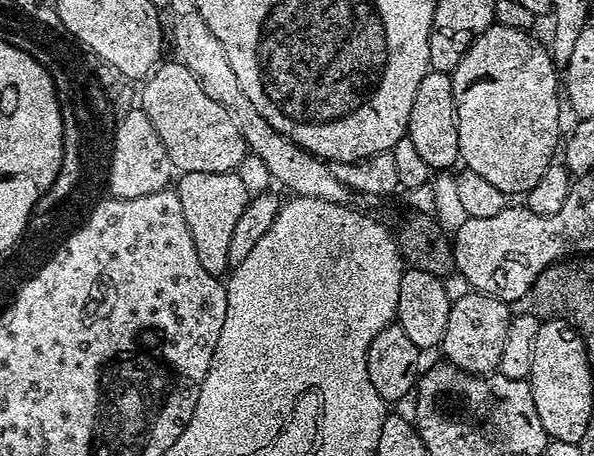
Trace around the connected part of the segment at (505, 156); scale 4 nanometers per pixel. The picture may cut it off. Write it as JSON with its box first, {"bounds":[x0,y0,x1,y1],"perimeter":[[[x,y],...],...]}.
{"bounds":[451,25,561,195],"perimeter":[[[491,25],[467,48],[461,63],[457,63],[455,72],[451,74],[462,164],[476,172],[481,181],[491,183],[506,195],[527,194],[556,160],[561,145],[561,81],[557,73],[555,77],[557,66],[551,60],[550,52],[544,46],[542,49],[531,35],[522,29]]]}

